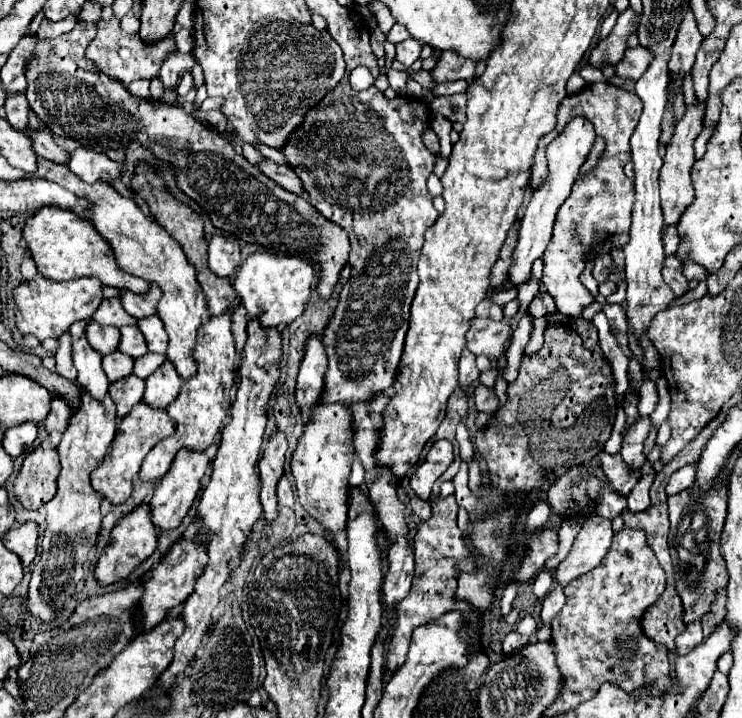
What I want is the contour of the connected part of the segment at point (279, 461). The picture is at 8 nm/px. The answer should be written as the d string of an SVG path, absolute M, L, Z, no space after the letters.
M275 432L263 450L263 458L259 460L259 474L261 474L261 504L265 508L265 520L273 522L279 516L277 508L277 494L275 486L283 476L287 440L283 432Z

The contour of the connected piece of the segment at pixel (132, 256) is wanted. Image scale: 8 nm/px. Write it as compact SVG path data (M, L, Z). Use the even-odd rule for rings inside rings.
M39 158L39 168L33 176L57 182L59 186L71 190L73 194L85 198L91 204L87 208L89 220L99 230L99 234L111 244L119 266L133 276L139 276L147 282L155 282L163 290L163 298L157 306L157 314L163 320L165 330L169 334L167 358L171 360L171 364L175 366L177 374L183 380L187 380L189 376L195 376L197 366L195 366L195 358L191 356L191 350L195 348L197 330L203 324L203 316L207 312L207 300L195 278L195 268L187 262L181 246L157 222L149 220L131 198L121 196L107 182L83 184L83 180L71 174L67 166L59 166L45 158Z

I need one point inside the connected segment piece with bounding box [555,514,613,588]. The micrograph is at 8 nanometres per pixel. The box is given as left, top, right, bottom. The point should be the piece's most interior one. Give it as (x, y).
(592, 543)

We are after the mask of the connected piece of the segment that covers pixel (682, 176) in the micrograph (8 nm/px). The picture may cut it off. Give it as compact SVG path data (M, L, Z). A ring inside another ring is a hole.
M697 102L697 106L687 106L687 114L675 124L675 134L667 144L667 152L663 156L665 164L659 174L659 184L661 184L661 208L665 216L665 226L677 224L681 214L687 210L691 200L695 198L693 194L693 184L691 184L691 166L695 164L695 152L693 152L693 142L697 134L703 128L703 114L705 114L705 104Z

